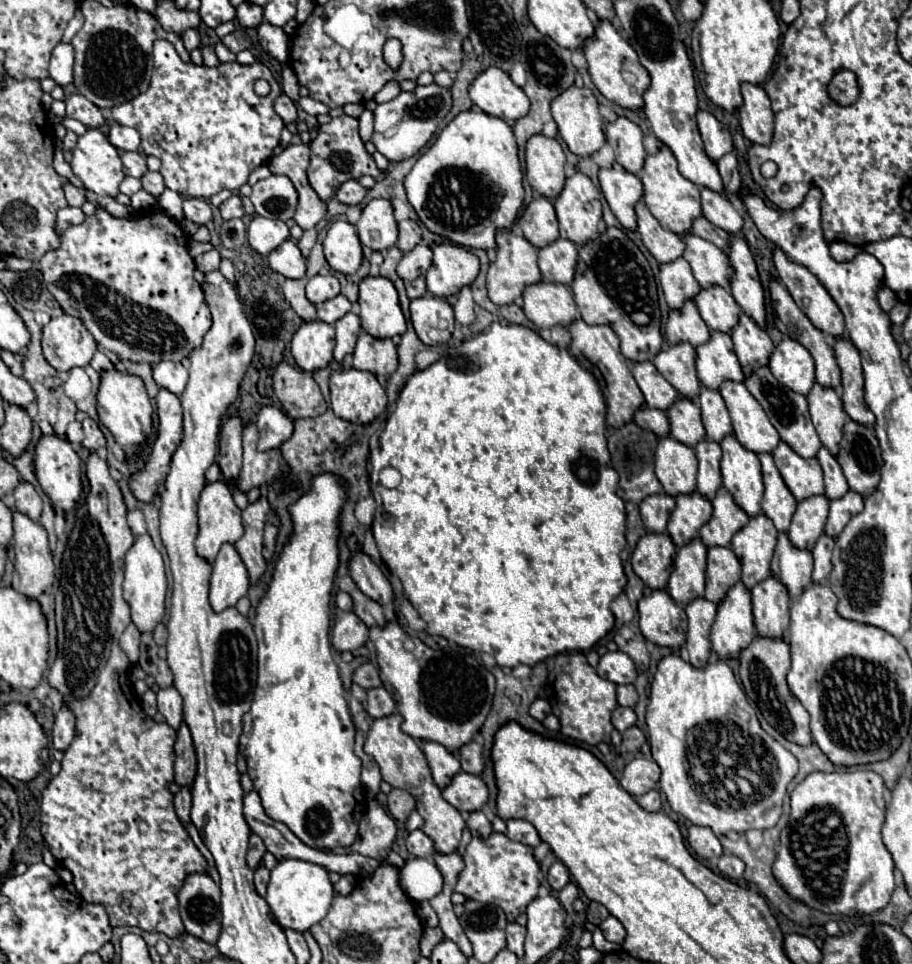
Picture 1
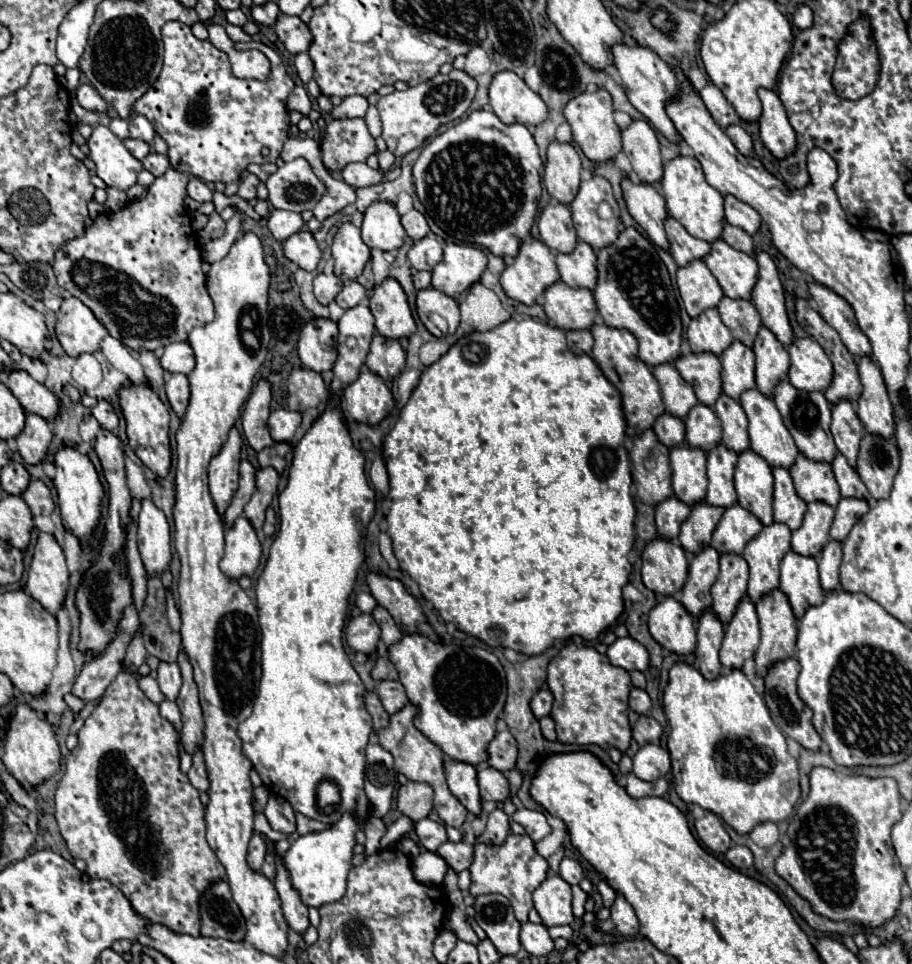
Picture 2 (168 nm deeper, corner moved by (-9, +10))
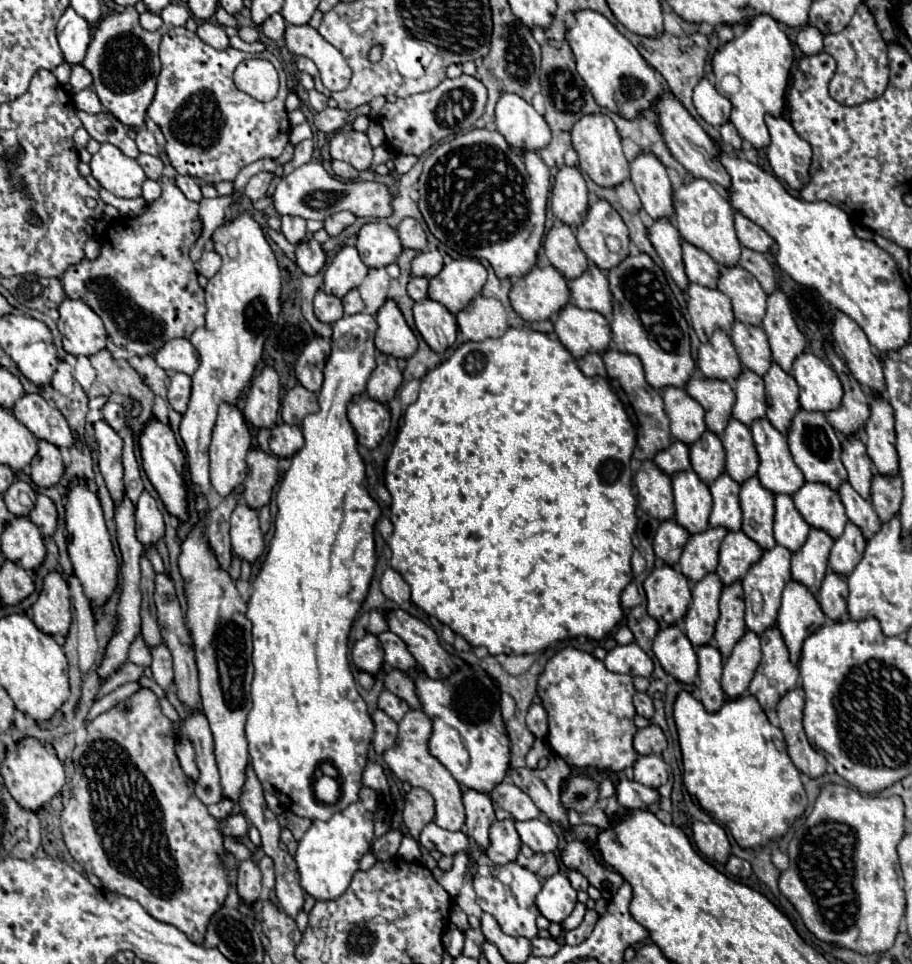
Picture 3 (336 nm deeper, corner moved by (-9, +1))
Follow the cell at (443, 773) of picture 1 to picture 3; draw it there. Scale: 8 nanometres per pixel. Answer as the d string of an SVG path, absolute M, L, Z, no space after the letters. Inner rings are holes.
M462 787L462 803L466 809L466 827L480 849L488 847L488 829L496 821L492 801L486 793Z

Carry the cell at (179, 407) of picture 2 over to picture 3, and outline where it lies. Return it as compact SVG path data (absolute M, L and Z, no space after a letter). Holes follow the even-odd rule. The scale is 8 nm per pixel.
M174 373L168 387L168 403L174 411L184 413L190 399L190 377L184 373Z

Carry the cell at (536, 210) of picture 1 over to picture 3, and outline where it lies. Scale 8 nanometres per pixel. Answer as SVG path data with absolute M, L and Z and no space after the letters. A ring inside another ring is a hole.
M556 223L546 233L546 237L544 237L544 251L546 251L548 261L558 271L562 271L566 279L578 277L586 269L586 265L588 265L588 259L586 259L584 251L576 243L572 227L568 227L566 223Z

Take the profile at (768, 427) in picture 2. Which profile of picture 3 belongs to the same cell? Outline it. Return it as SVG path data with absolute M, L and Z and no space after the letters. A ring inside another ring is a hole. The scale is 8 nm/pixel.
M756 419L750 425L750 431L760 457L760 483L772 493L796 493L806 479L792 459L786 435L780 433L768 419Z

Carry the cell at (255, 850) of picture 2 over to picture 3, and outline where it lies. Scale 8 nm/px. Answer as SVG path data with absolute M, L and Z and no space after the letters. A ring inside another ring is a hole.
M250 859L242 861L238 867L238 885L236 891L242 901L256 901L260 897L262 889L262 873L258 869L258 863Z

